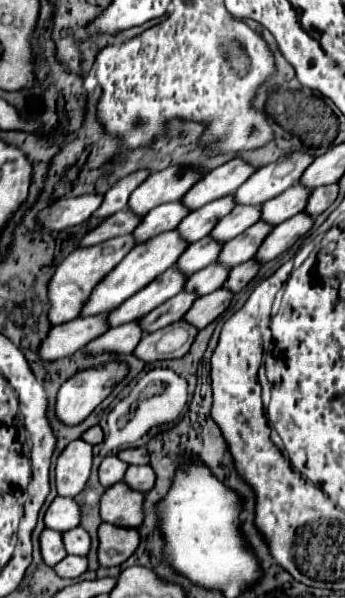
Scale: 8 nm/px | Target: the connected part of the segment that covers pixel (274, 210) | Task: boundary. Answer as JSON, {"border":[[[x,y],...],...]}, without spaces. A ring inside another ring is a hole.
{"border":[[[293,185],[291,189],[283,191],[281,195],[273,197],[261,205],[259,221],[269,223],[269,225],[279,225],[279,223],[287,221],[289,217],[293,217],[305,209],[305,201],[307,201],[309,193],[311,191],[301,185]]]}

